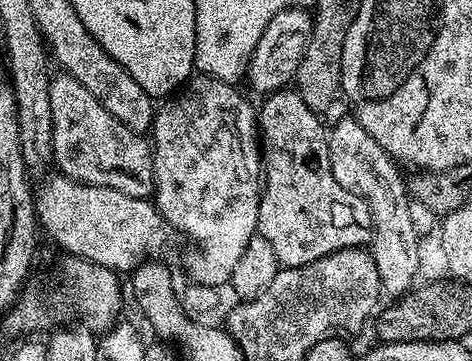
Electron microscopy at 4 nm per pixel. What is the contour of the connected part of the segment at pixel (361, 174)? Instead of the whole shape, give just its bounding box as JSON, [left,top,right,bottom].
[327,117,419,299]

